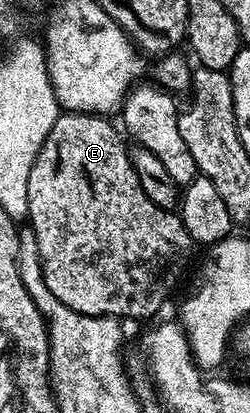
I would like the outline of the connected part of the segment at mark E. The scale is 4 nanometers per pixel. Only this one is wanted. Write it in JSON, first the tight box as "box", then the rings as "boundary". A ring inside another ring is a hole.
{"box":[26,112,193,317],"boundary":[[[64,112],[53,123],[37,159],[33,159],[33,171],[29,171],[29,207],[26,220],[36,236],[37,251],[40,253],[40,263],[43,265],[45,284],[66,307],[73,307],[81,315],[90,317],[151,317],[167,301],[171,288],[179,281],[187,260],[191,257],[193,242],[189,231],[185,231],[183,218],[178,212],[157,207],[145,191],[141,191],[141,183],[137,179],[137,171],[133,171],[133,163],[128,142],[123,142],[124,134],[110,125],[106,116],[97,113]]]}

